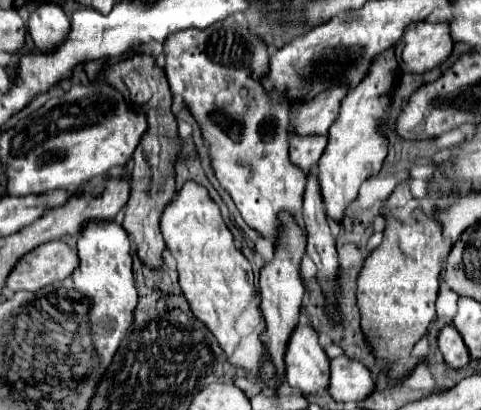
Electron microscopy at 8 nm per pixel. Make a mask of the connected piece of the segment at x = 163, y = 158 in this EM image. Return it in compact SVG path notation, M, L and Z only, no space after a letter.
M135 53L131 59L105 65L105 77L117 77L117 87L125 93L127 101L147 113L148 129L141 143L133 153L131 163L131 197L125 207L123 227L133 239L139 259L149 269L159 269L163 265L161 253L165 251L165 241L159 231L159 219L165 205L171 203L175 195L175 159L177 159L177 121L171 111L171 91L167 85L165 71L157 65L157 59L147 53Z

